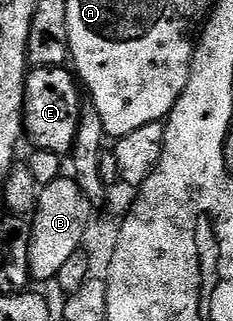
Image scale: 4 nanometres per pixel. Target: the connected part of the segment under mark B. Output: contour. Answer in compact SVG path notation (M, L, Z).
M59 178L45 185L38 199L38 208L35 210L30 226L30 275L35 281L53 281L60 274L64 262L72 258L82 248L82 239L88 230L92 215L92 202L80 190L80 186L73 178Z

